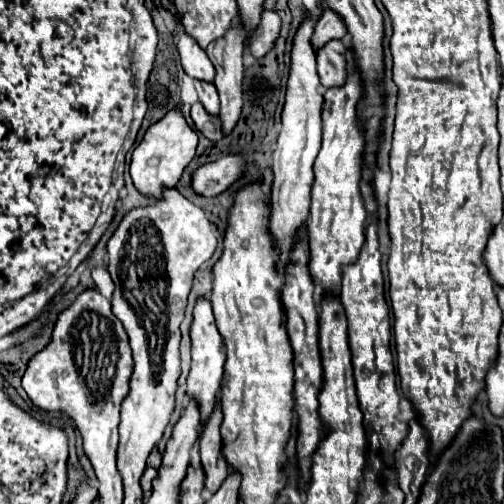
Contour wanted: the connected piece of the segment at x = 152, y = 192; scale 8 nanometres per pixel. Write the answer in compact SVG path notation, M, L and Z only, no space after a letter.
M181 106L169 110L159 122L151 124L141 140L141 144L133 150L131 156L131 178L141 194L149 198L161 198L161 188L173 188L181 178L185 166L195 156L197 148L197 132L185 122Z

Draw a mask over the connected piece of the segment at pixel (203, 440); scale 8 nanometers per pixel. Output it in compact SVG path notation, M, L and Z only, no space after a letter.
M217 400L209 420L205 422L205 426L201 430L201 438L199 438L201 464L205 468L205 486L211 492L217 492L217 488L221 486L221 480L225 480L225 476L229 474L229 466L223 456L223 440L221 440L221 432L219 432L221 422L223 422L221 402Z

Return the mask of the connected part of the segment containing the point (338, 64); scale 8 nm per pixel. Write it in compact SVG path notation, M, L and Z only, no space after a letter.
M329 40L317 50L317 72L325 88L343 84L345 80L345 44L341 40Z

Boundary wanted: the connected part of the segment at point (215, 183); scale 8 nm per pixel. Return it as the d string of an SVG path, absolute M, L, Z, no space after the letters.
M223 156L215 162L199 166L191 174L191 188L199 196L217 196L227 190L243 172L243 160L237 156Z

